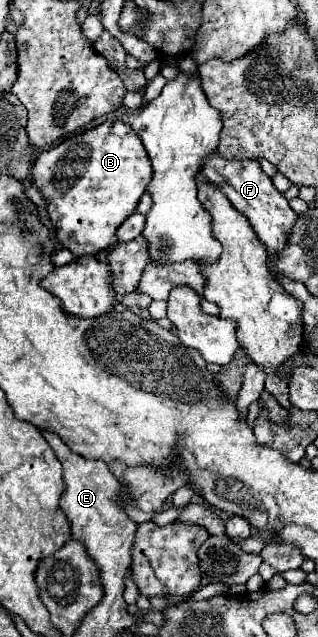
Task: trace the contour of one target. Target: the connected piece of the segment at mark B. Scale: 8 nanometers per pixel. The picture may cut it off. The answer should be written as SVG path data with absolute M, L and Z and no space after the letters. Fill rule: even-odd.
M106 121L82 135L70 137L50 151L42 151L32 167L30 181L42 193L50 223L56 231L58 243L74 255L96 255L116 245L116 229L136 209L146 185L152 179L150 159L140 143L140 137L130 125L122 121Z

